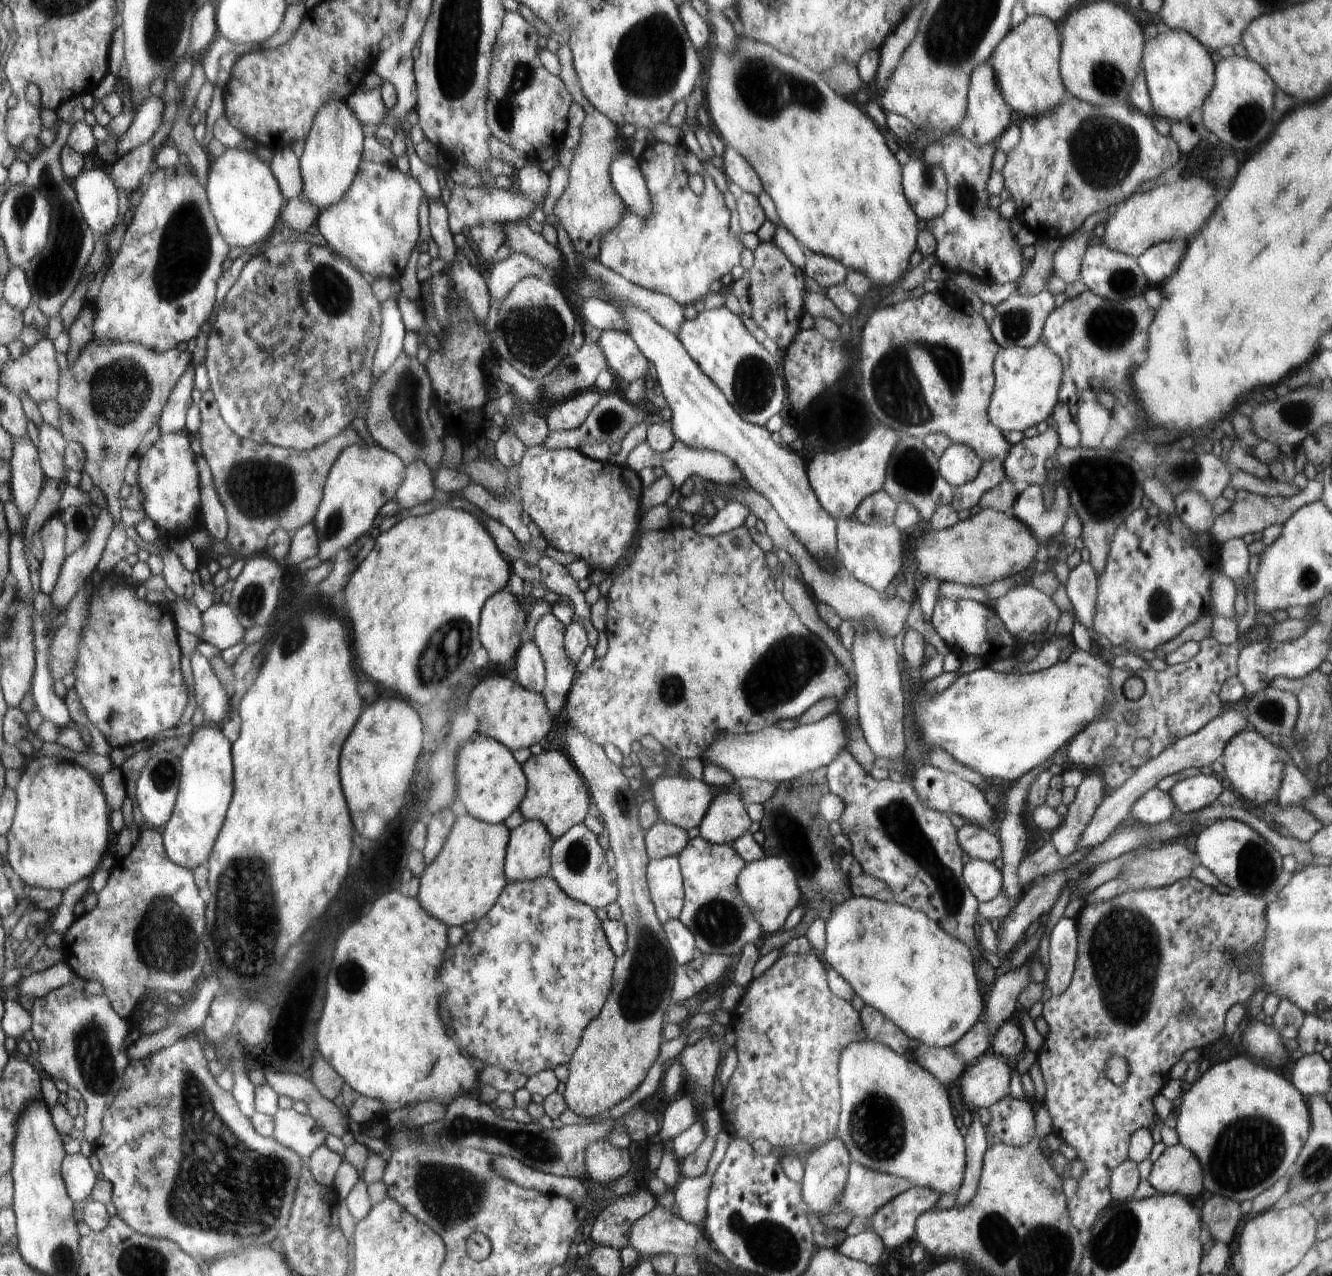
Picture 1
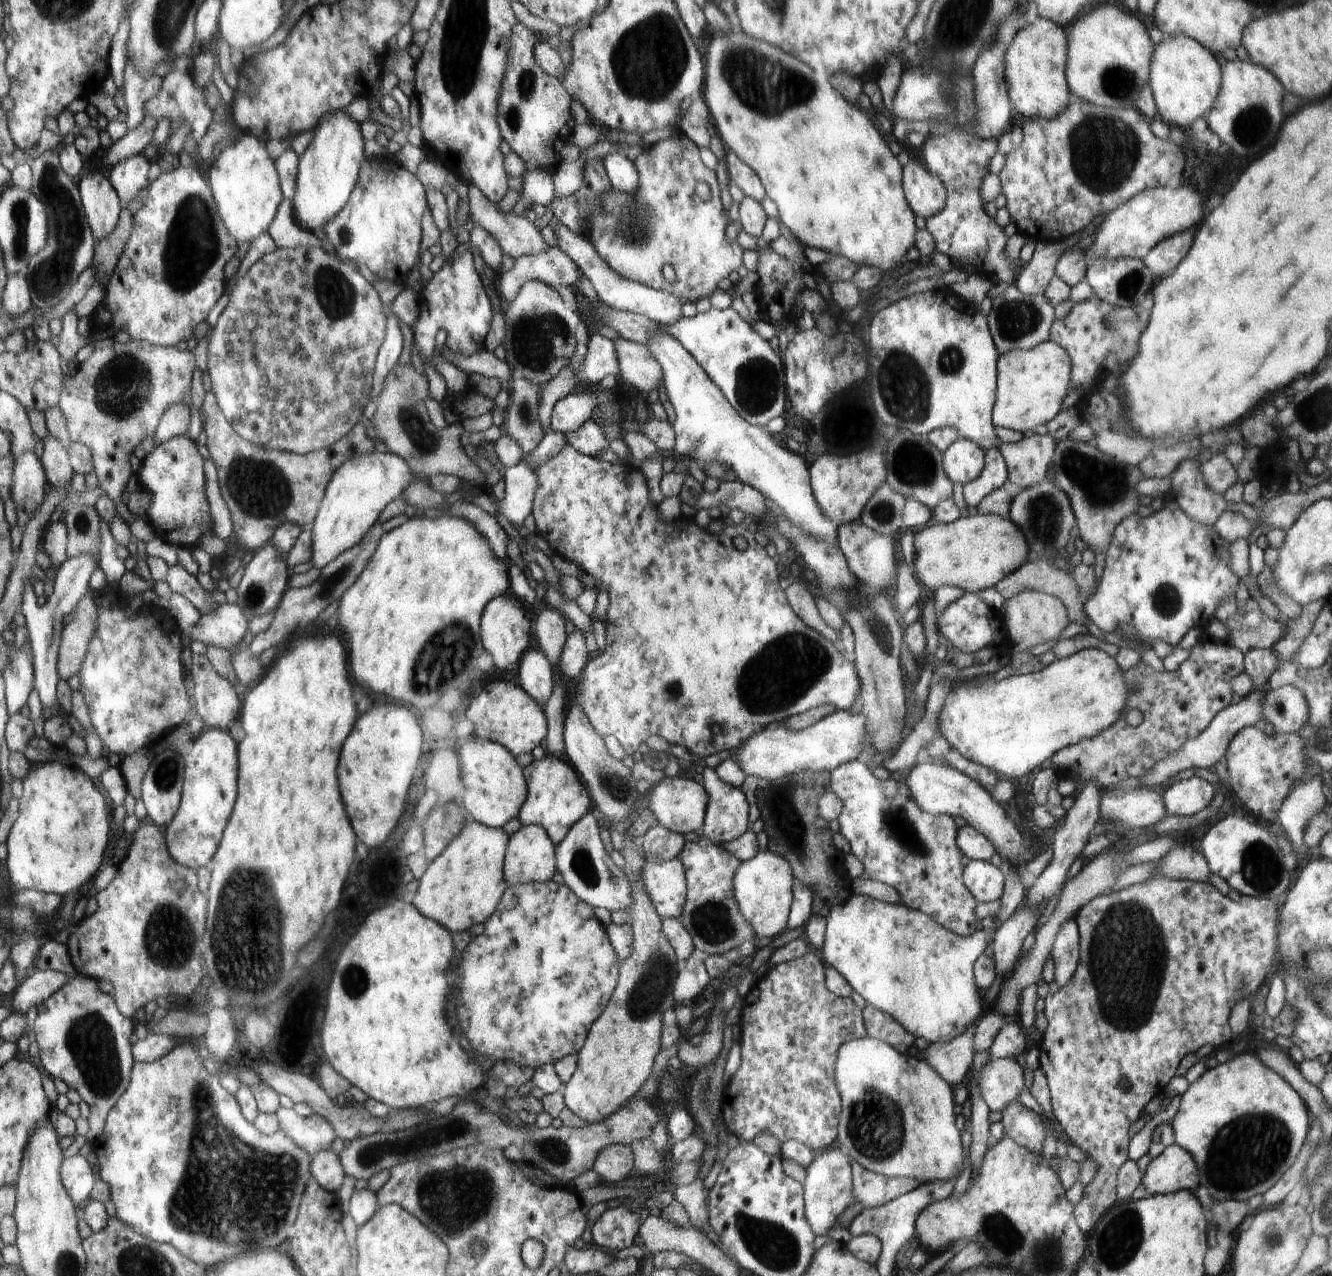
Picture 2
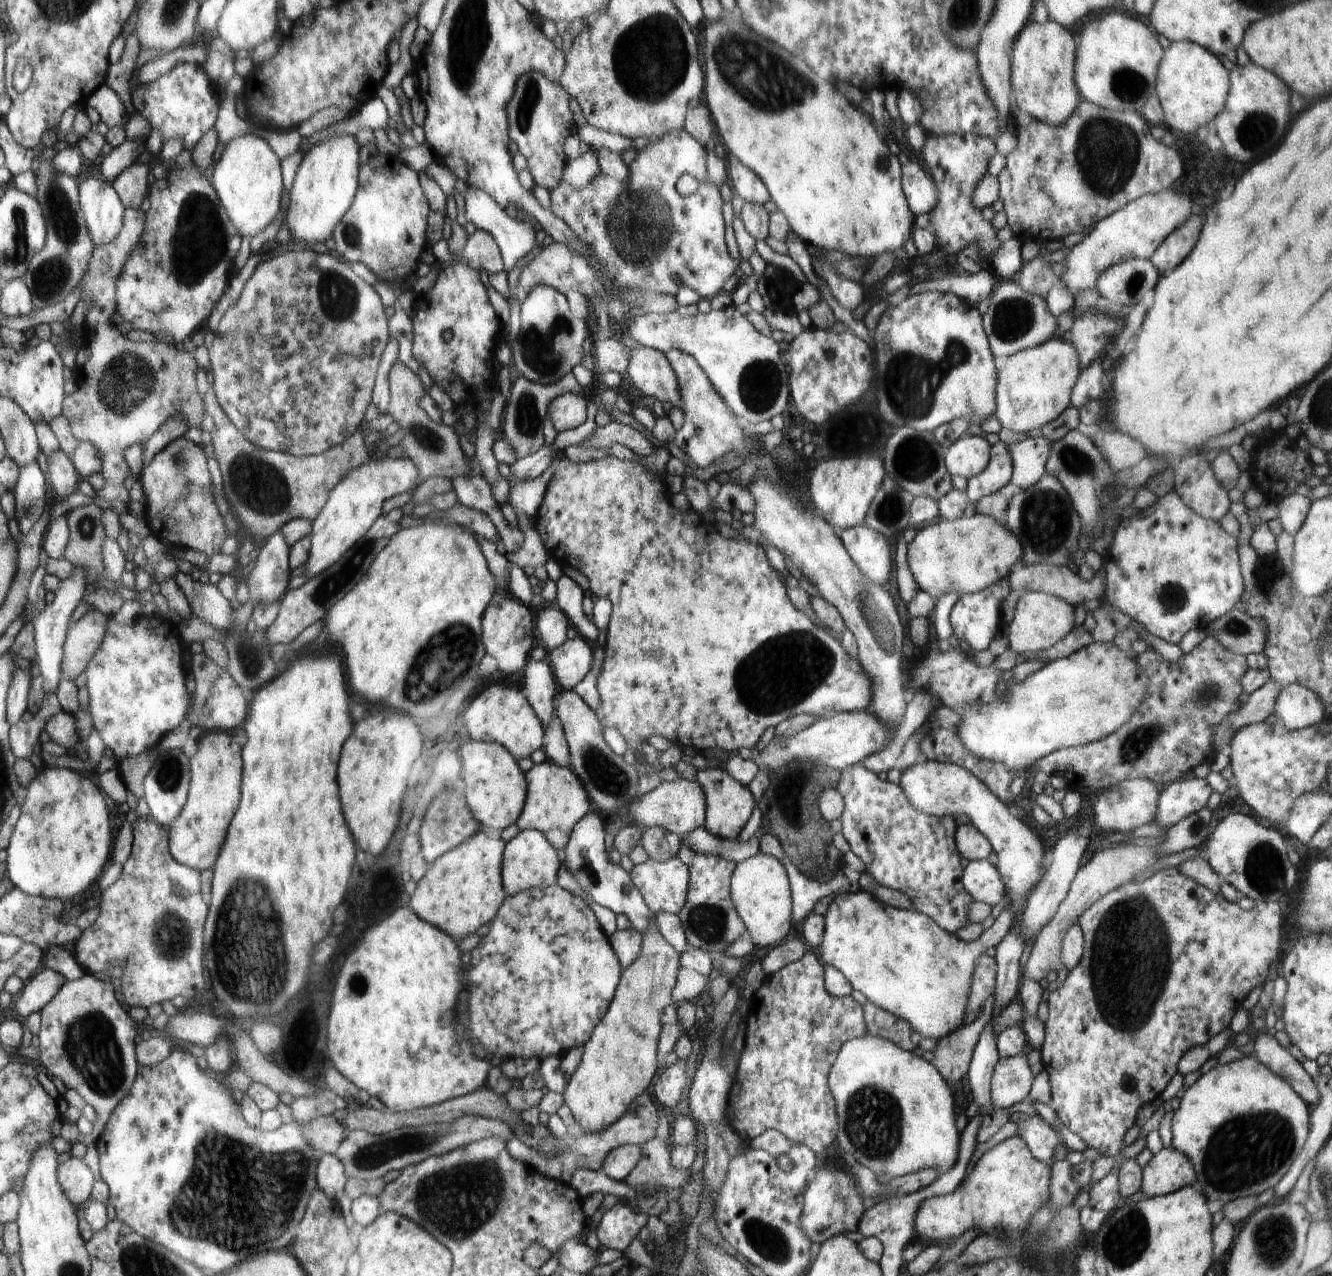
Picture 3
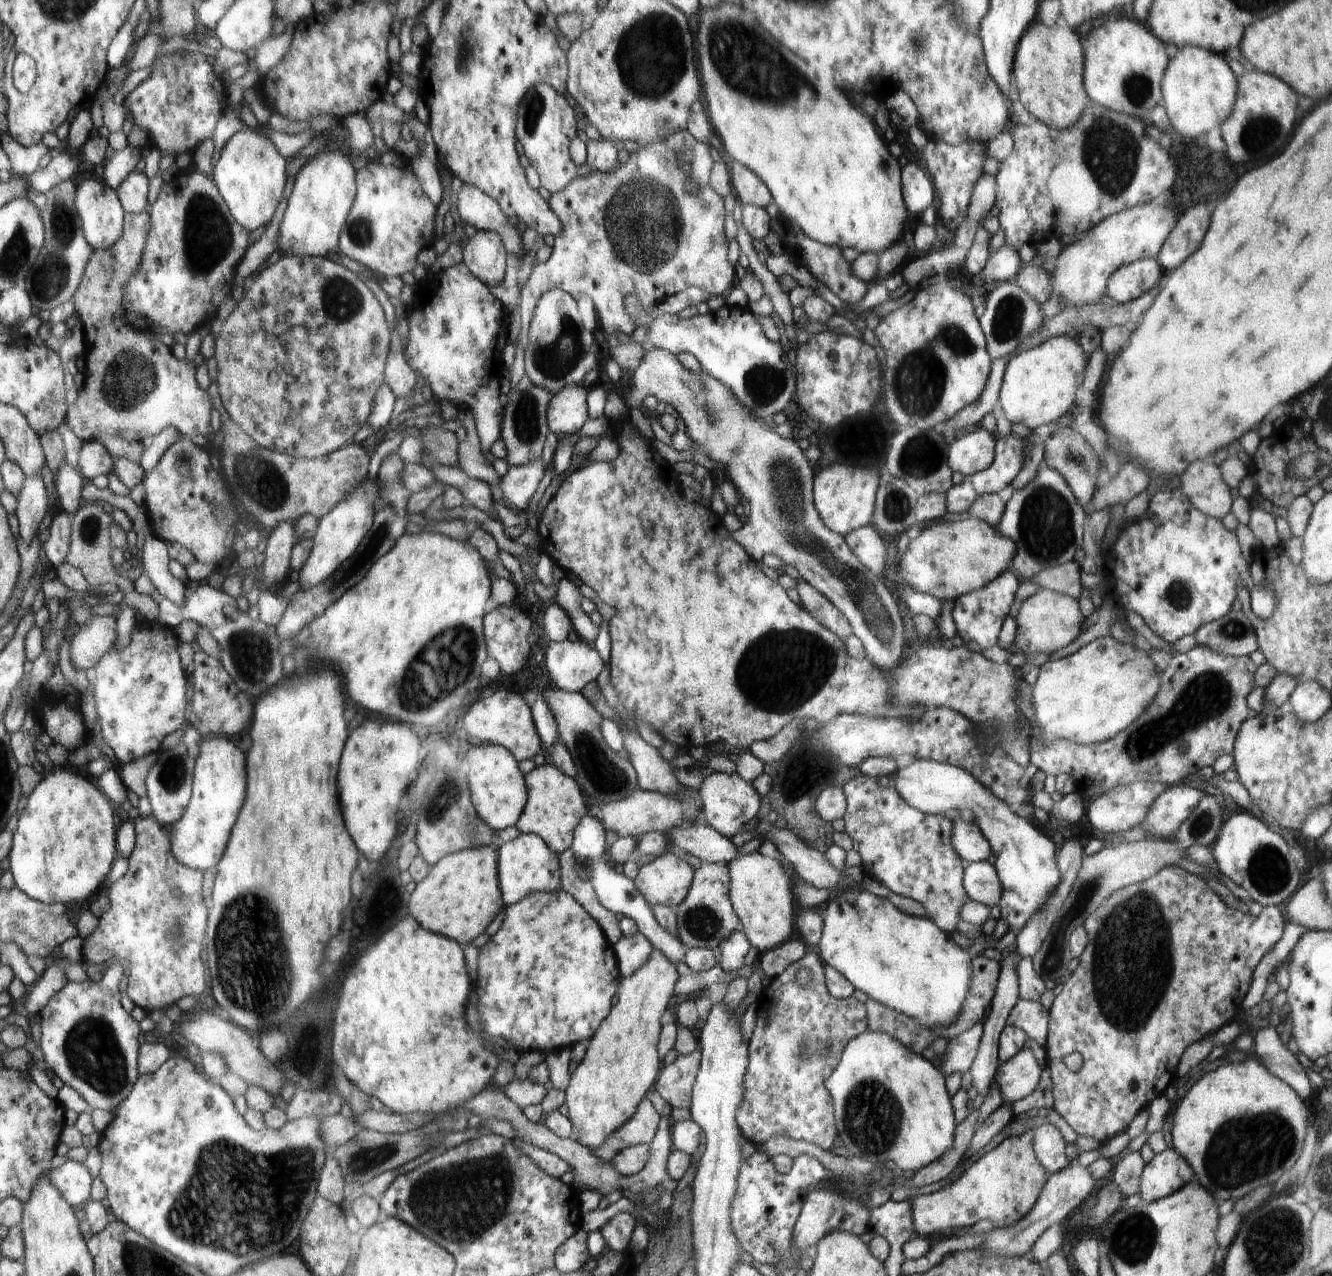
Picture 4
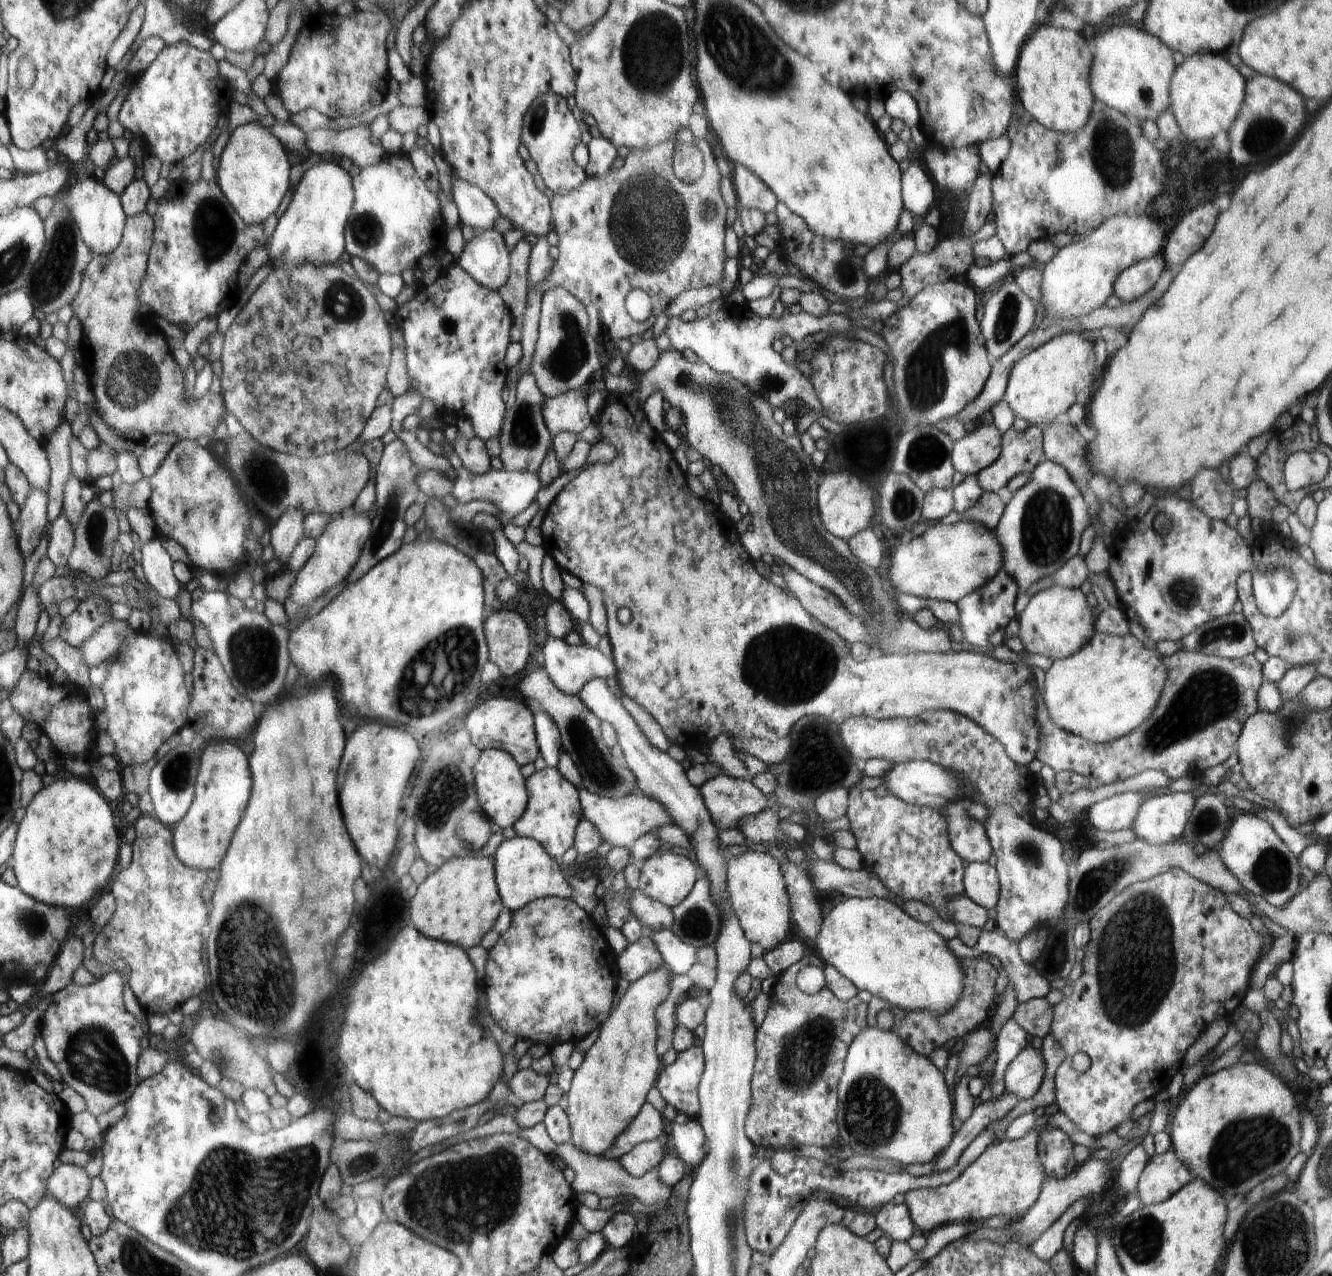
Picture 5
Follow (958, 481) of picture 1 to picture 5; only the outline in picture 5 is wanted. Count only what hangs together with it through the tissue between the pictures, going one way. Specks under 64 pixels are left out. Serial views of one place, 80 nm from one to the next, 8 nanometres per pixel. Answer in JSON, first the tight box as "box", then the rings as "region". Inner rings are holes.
{"box":[951,422,1002,475],"region":[[[978,422],[969,428],[964,438],[953,444],[951,461],[956,471],[977,475],[1002,454],[1002,434],[992,423]]]}

